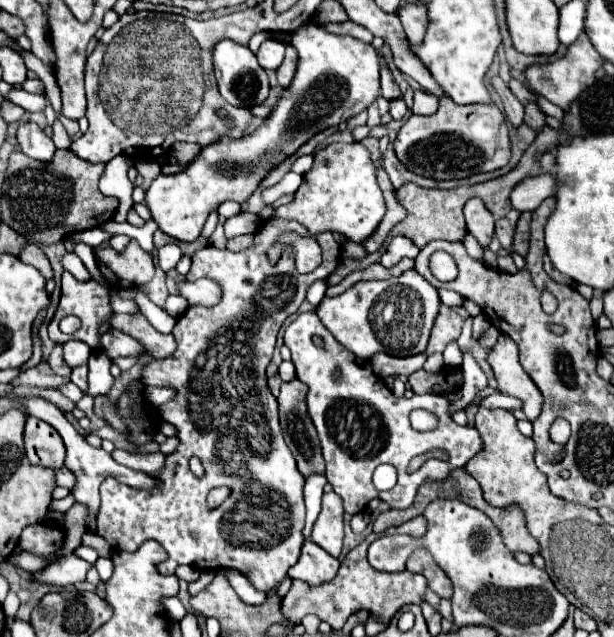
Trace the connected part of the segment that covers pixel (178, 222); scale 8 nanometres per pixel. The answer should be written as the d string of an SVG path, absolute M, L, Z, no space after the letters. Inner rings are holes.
M309 22L298 28L291 34L291 44L298 50L298 68L292 78L292 84L280 94L276 104L272 106L270 116L264 120L264 124L242 136L242 138L228 138L222 136L214 144L208 144L200 150L200 154L178 174L164 176L160 174L146 192L146 206L152 212L152 218L158 222L160 230L172 236L180 242L192 242L200 236L202 226L212 210L216 210L222 202L232 200L238 204L244 204L254 190L260 186L260 182L288 156L296 154L300 146L304 146L312 136L318 132L338 126L344 120L354 118L362 110L366 110L380 94L380 64L378 64L378 52L372 48L372 44L366 44L362 40L356 40L352 36L338 36L330 34Z

